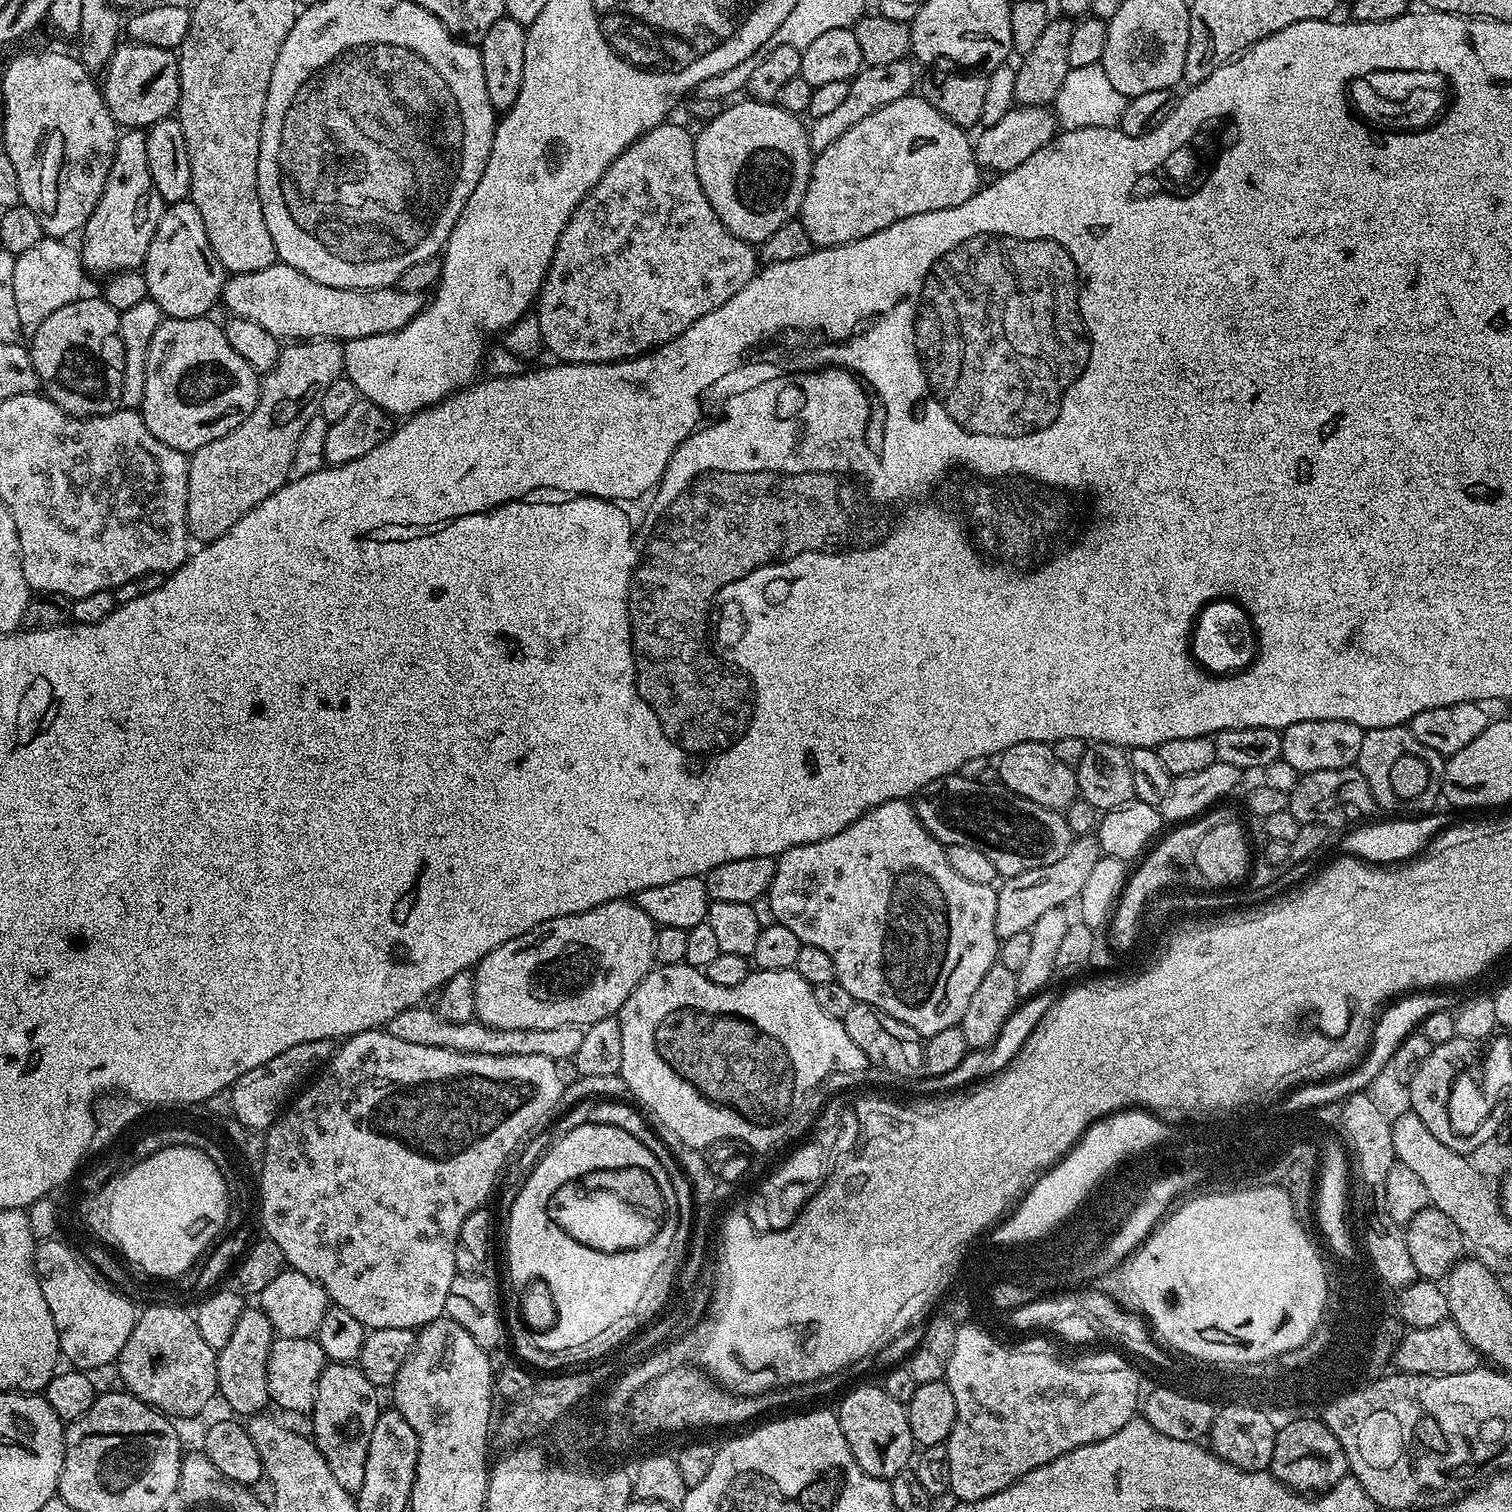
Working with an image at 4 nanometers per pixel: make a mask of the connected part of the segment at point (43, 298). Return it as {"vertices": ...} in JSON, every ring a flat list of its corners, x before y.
{"vertices":[[46,236,16,257,14,296,18,303,18,320,23,337,31,338,50,314,79,299,83,293,83,260,79,249,68,243,57,237]]}

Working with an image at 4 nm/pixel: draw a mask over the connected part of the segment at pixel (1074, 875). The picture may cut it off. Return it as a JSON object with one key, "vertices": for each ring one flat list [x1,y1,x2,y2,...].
{"vertices":[[1095,835,1075,837,1058,862,1050,862,1050,866,1038,866,1034,870,1026,870,1017,876,1009,876,999,885,996,893,996,934,1000,940,1010,938,1013,934,1029,931,1049,910,1064,908,1079,897,1082,886,1086,886,1086,877,1094,870,1094,862,1100,860,1102,853,1100,843]]}

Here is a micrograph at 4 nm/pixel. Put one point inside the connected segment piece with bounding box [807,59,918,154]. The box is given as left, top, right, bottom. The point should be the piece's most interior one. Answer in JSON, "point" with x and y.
{"point":[875,86]}

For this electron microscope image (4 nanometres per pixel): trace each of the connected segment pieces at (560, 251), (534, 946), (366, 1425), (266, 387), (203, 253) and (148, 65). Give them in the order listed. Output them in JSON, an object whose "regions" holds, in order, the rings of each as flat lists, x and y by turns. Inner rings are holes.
{"regions":[[[665,122,649,132,643,132,602,174,600,181,584,196,584,201,574,210,572,217,562,230,558,238,558,246,554,250,554,258,548,267,548,273,544,279,544,285,540,287,538,303,534,308,534,315,538,326,542,330,544,348,552,351,557,361,566,364,615,364,618,360,630,360,637,356,643,356,654,348,661,348,674,338,678,338,698,318,710,314,710,310,718,310,746,282,756,277,758,271,758,252,747,240,738,238,714,214,714,206,706,198,702,186,698,182,696,163,694,162,694,150,696,142,693,133,689,132,683,123,672,124]],[[628,898,611,900,605,904,594,906,585,912,575,912,569,916,550,918,546,922,534,926,534,930,530,930,518,938,510,938,510,942,498,946,494,950,490,950,490,954,483,956,482,959,480,959,479,964,475,965,475,1019,479,1021,479,1023,485,1024,488,1028,497,1028,498,1030,554,1030,554,1026,570,1026,571,1024,587,1026,594,1022,598,1022,602,1018,616,1016,617,1013,619,1013,620,1008,626,1002,626,998,630,998,630,994,638,986,638,982,642,982,642,978,646,978,646,974,652,971,654,967,657,931,657,924,654,923,654,921,652,921,635,902]],[[325,1363,322,1374,318,1378,318,1394,310,1413,312,1419,311,1439,316,1449,326,1458,330,1466,330,1474,338,1478,338,1486,342,1486,347,1492,359,1493,360,1487,366,1478,366,1454,370,1450,370,1434,374,1434,374,1422,378,1422,382,1411,377,1385,366,1378,366,1374,355,1363,333,1364]],[[313,338,307,342,289,343,281,351,276,365,263,377,260,386,260,401,254,406,251,414,237,428,230,430,230,434,226,434,214,442,206,442,206,446,202,446,199,450,188,456,188,535,193,541,200,540,196,542,207,542,209,540,217,540,219,536,226,534,226,530,230,530,230,526,234,526,234,522,238,522,247,512,257,508,266,498,270,498,270,494,274,494,283,484,288,483,290,479,288,471,294,458,294,446,298,446,298,438,302,438,302,430,306,430,306,422,310,422,310,418,317,415,320,407,320,399,326,390,326,386,330,386,330,382,337,380,342,375,343,370,344,344,341,341,327,338]],[[191,199,165,207,142,271,148,287,148,299,164,311,165,317,174,320,207,317,211,313,208,311,221,303,226,273,222,262,218,262,218,254,214,254,214,246,210,246,202,214,198,214,198,206,194,206]],[[121,42,116,45,103,76,102,91,108,112,116,119,117,125,125,129,147,130,177,111,180,103,180,61,173,49]]]}

